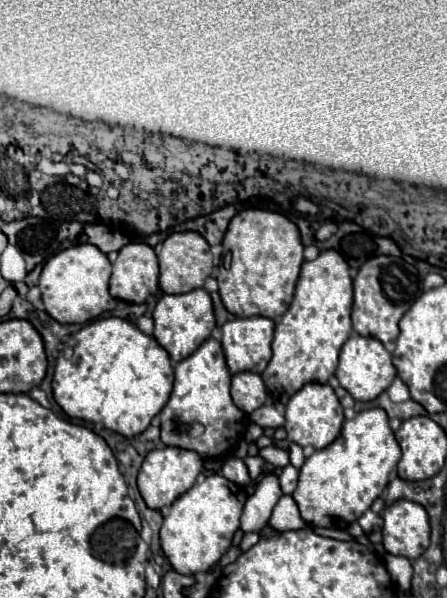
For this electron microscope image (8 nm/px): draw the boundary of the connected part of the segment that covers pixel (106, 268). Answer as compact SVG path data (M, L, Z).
M77 244L55 254L43 268L39 290L43 294L45 310L61 324L85 324L111 310L113 298L109 294L111 264L107 256L93 244Z

